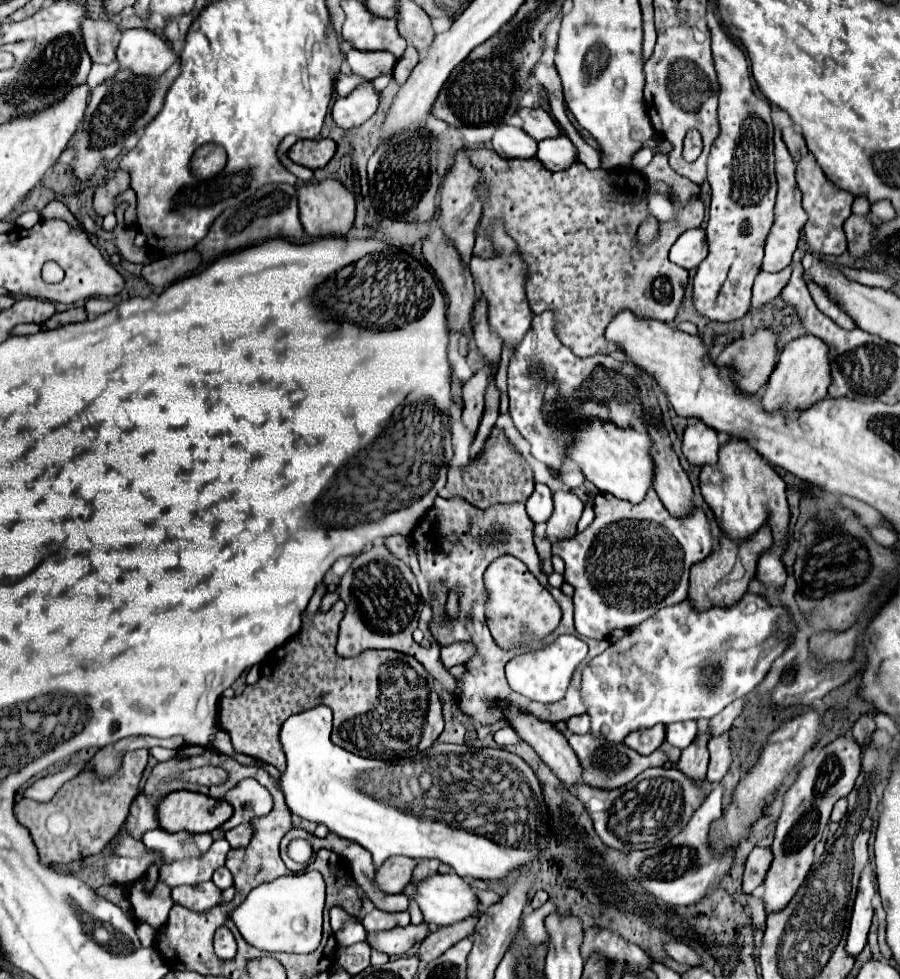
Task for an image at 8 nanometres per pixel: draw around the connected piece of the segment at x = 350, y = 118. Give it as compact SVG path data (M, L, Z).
M361 84L361 88L355 88L349 96L335 100L331 108L331 116L339 128L349 130L367 122L375 114L377 102L379 102L379 94L373 92L373 86Z

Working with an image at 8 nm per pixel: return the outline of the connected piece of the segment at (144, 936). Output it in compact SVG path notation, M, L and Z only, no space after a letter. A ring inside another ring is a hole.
M137 924L137 936L139 936L139 940L141 940L141 944L143 946L153 946L153 940L155 940L155 930L149 926L149 924Z

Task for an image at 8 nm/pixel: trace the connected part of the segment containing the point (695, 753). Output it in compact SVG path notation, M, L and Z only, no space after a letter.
M703 724L699 734L697 734L697 740L693 744L689 744L683 752L681 752L681 758L677 762L677 768L687 776L691 778L695 784L703 782L705 780L705 772L707 772L707 762L709 762L709 752L707 752L707 732L709 728Z

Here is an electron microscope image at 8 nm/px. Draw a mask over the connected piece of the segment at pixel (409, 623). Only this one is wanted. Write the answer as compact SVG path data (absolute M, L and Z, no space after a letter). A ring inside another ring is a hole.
M373 546L371 550L359 554L347 574L339 584L339 596L347 604L345 618L339 628L337 654L343 658L357 656L369 648L391 648L409 656L415 656L425 670L453 696L457 696L459 680L445 670L439 658L439 650L425 650L419 646L411 634L417 628L419 612L423 606L415 576L411 568L397 560L385 546Z

